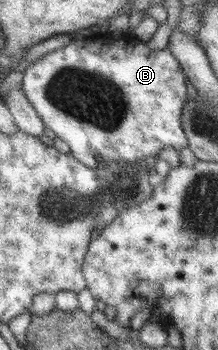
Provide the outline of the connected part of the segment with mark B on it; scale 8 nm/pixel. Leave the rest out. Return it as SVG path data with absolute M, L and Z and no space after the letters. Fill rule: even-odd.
M74 37L67 46L42 55L22 73L20 90L44 126L65 142L75 160L89 168L113 161L154 161L163 148L173 148L179 152L187 146L180 112L181 105L188 98L185 74L179 63L167 48L150 50L139 40L134 46L127 44L125 39L121 42L122 46L107 46Z

